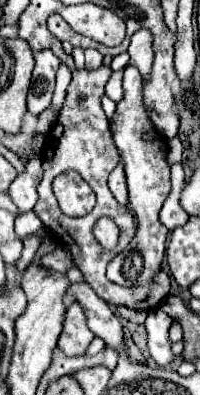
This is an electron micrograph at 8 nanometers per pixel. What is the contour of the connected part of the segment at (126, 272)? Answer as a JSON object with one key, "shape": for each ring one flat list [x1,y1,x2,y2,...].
{"shape":[[131,65,125,67,123,83,125,83,125,97,117,103,109,129,125,167,129,207,137,219,137,233,133,241,123,249,123,253,111,259,107,267,107,277,117,285,133,287,133,285,147,285,161,267,165,255,167,229,159,221,159,211,171,191,171,179,169,179,169,163,167,163,167,141,161,135,147,139,147,135,153,133,155,129,143,105,143,81,137,67]]}

